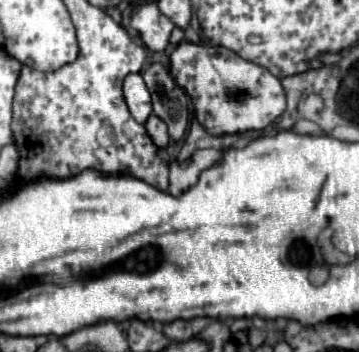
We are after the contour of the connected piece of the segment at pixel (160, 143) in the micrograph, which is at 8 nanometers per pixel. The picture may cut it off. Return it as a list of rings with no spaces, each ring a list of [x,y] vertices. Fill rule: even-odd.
[[[151,115],[145,123],[145,129],[149,133],[149,137],[153,139],[153,143],[159,147],[159,149],[165,149],[169,145],[169,133],[167,133],[167,127],[165,123],[161,123],[161,119],[157,119],[155,115]]]

